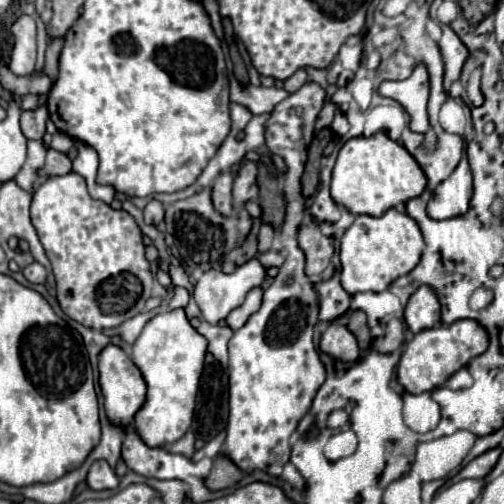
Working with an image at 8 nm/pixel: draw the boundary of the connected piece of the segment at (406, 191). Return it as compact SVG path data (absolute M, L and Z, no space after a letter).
M379 132L371 138L351 138L343 144L333 168L331 198L351 214L369 214L379 218L389 208L419 196L425 186L427 178L411 154L385 132Z

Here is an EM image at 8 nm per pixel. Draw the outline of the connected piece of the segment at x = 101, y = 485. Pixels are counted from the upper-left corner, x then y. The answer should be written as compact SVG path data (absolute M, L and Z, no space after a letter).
M95 462L87 474L87 486L91 490L115 490L119 486L119 478L107 462Z

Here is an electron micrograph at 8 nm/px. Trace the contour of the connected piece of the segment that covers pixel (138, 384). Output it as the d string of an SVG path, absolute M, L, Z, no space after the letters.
M107 346L99 354L99 384L101 384L101 392L105 396L105 412L107 412L109 422L119 428L127 428L129 424L133 424L135 414L145 404L147 386L145 386L145 380L143 380L139 368L119 346Z

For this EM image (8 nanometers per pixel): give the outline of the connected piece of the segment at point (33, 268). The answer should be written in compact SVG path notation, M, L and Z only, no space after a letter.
M33 262L29 266L23 268L23 276L31 282L31 284L45 284L45 268L39 262Z

